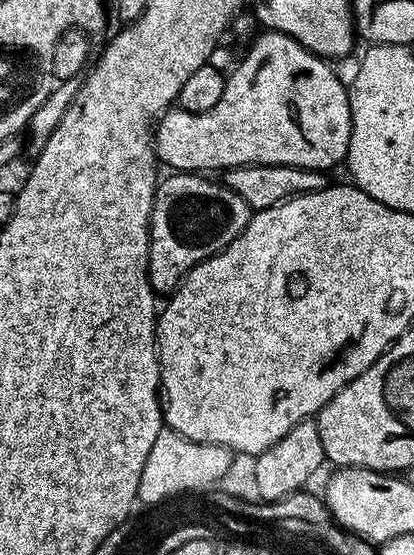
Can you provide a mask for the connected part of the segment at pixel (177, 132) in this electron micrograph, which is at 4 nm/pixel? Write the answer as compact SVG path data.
M264 30L252 42L252 47L248 50L248 55L244 59L237 61L231 67L230 73L227 75L224 91L222 92L222 100L218 100L218 104L214 104L214 108L210 108L210 112L202 112L201 114L191 114L179 108L170 108L160 121L157 122L154 131L154 145L156 148L156 157L161 163L164 162L176 172L212 172L208 170L217 170L223 172L231 170L234 166L297 166L298 168L306 168L307 170L331 171L331 166L336 166L345 161L348 157L348 145L350 144L350 132L352 131L352 117L350 116L350 104L348 103L348 86L340 83L340 78L331 70L329 63L325 59L319 58L316 54L312 54L298 40L294 40L290 36L280 34L276 30Z

